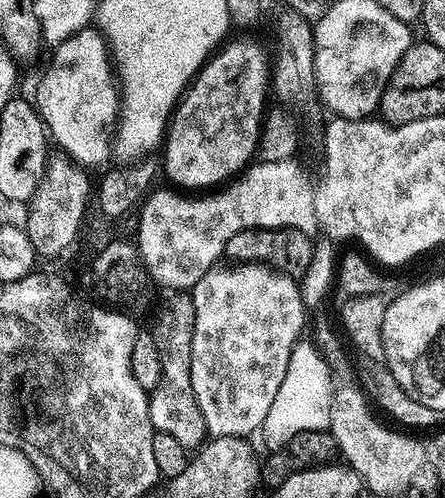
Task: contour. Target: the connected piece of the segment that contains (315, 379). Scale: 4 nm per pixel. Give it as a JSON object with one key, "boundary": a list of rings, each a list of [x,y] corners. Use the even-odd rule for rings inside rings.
{"boundary":[[[298,340],[293,345],[291,360],[287,360],[287,373],[279,392],[275,392],[275,401],[267,411],[265,423],[261,425],[260,437],[265,437],[270,451],[283,448],[287,440],[299,436],[299,432],[308,430],[328,431],[331,407],[331,372],[324,358],[312,341]]]}

